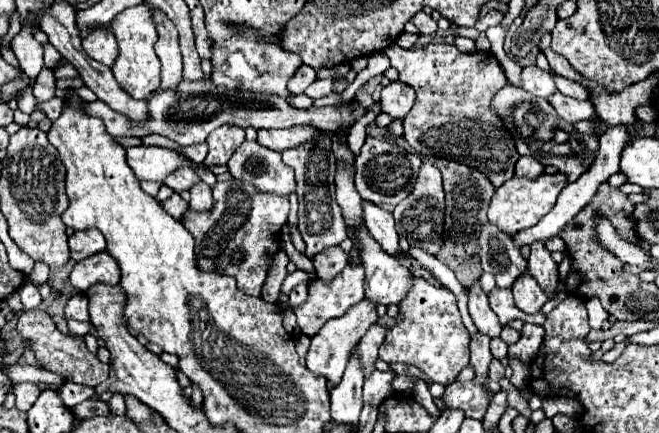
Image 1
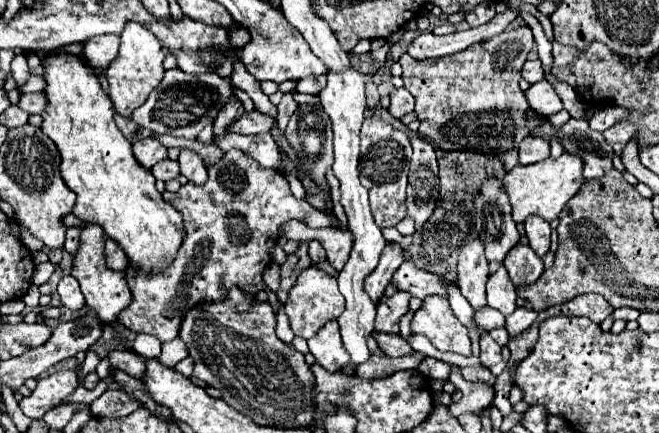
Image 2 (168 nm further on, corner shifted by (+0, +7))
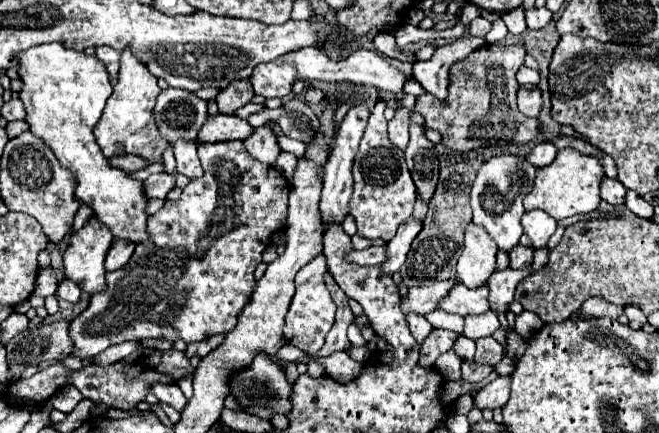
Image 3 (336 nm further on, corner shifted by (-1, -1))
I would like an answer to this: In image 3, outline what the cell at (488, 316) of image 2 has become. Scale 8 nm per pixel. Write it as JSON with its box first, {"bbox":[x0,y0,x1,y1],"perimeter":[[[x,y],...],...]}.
{"bbox":[464,312,500,340],"perimeter":[[[484,312],[484,314],[476,314],[476,316],[466,316],[466,324],[464,324],[464,336],[478,340],[482,336],[492,336],[496,330],[500,328],[498,316],[494,312]]]}

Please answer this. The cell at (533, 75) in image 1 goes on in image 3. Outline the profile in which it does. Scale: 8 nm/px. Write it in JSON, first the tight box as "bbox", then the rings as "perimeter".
{"bbox":[516,66,540,86],"perimeter":[[[522,66],[522,68],[518,70],[516,80],[518,80],[518,84],[520,84],[520,86],[528,86],[528,84],[536,86],[536,84],[540,82],[538,72],[536,72],[536,70],[532,70],[532,68],[528,68],[528,66]]]}

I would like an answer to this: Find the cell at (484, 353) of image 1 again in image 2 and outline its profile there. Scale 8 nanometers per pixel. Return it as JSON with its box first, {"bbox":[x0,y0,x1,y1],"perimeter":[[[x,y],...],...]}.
{"bbox":[449,286,487,334],"perimeter":[[[449,286],[449,304],[451,304],[455,316],[459,318],[459,322],[461,322],[463,326],[475,328],[479,334],[487,334],[487,330],[483,330],[483,328],[479,328],[479,326],[473,324],[473,308],[471,308],[471,304],[463,298],[463,294],[459,292],[459,288],[455,288],[455,286]]]}

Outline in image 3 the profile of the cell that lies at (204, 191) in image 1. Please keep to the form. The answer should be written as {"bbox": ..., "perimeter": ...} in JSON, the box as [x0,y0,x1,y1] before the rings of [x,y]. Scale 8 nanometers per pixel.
{"bbox":[174,142,202,180],"perimeter":[[[176,142],[174,144],[174,156],[176,156],[176,172],[188,176],[190,180],[202,178],[202,166],[196,154],[196,148],[192,142]]]}

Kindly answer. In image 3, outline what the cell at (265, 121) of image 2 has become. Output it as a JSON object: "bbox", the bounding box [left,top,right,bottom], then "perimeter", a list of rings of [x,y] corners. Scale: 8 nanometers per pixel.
{"bbox":[198,114,254,142],"perimeter":[[[218,114],[216,118],[208,118],[206,124],[200,128],[198,138],[202,142],[226,142],[226,140],[246,140],[254,132],[254,126],[248,124],[248,120],[242,120],[238,116],[224,116]]]}

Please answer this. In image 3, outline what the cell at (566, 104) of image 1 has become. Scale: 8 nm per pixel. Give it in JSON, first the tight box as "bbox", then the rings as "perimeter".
{"bbox":[518,88,542,118],"perimeter":[[[520,88],[518,90],[518,108],[528,118],[538,118],[540,110],[542,110],[542,92],[538,88],[534,88],[534,90]]]}

